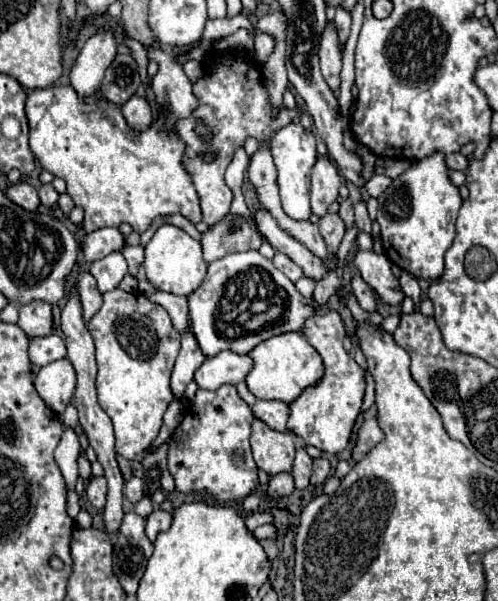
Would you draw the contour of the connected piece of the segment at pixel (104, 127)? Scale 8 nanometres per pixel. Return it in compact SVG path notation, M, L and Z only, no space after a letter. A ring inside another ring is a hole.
M71 85L33 89L31 93L27 93L25 115L29 119L31 151L45 171L65 179L67 193L71 195L75 205L81 205L85 209L85 219L81 225L87 233L101 227L119 227L121 223L129 223L135 231L143 233L157 215L173 213L181 213L193 223L201 221L197 191L181 163L183 141L173 135L165 119L157 119L147 131L137 133L127 127L117 105L105 101L103 97L79 99Z

